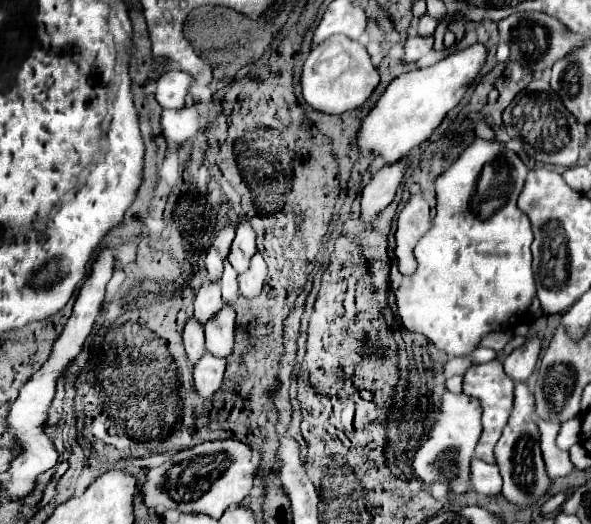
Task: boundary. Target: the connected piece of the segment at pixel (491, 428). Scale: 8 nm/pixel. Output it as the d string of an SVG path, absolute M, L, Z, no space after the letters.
M494 359L490 363L474 365L466 371L466 375L464 375L464 393L470 395L470 397L476 397L482 405L482 427L484 427L484 431L482 431L482 437L476 445L474 455L482 457L488 463L492 463L494 461L494 453L492 453L494 445L498 443L498 439L502 435L502 429L508 423L512 405L514 405L514 381L504 373L502 363L498 359Z

